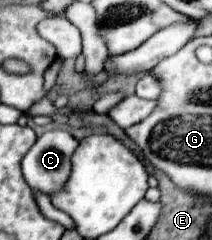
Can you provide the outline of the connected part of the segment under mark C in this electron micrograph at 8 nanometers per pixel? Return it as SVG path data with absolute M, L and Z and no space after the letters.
M50 130L44 132L36 144L28 150L28 154L22 160L22 174L26 184L30 186L30 190L34 192L42 192L44 196L54 196L56 192L60 192L66 186L66 180L70 178L72 172L72 154L78 148L78 140L66 132L66 130Z

